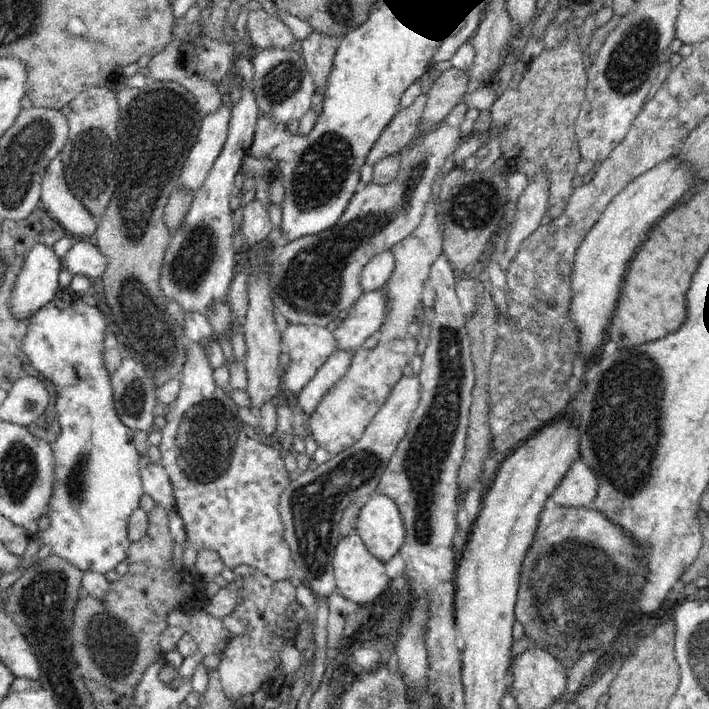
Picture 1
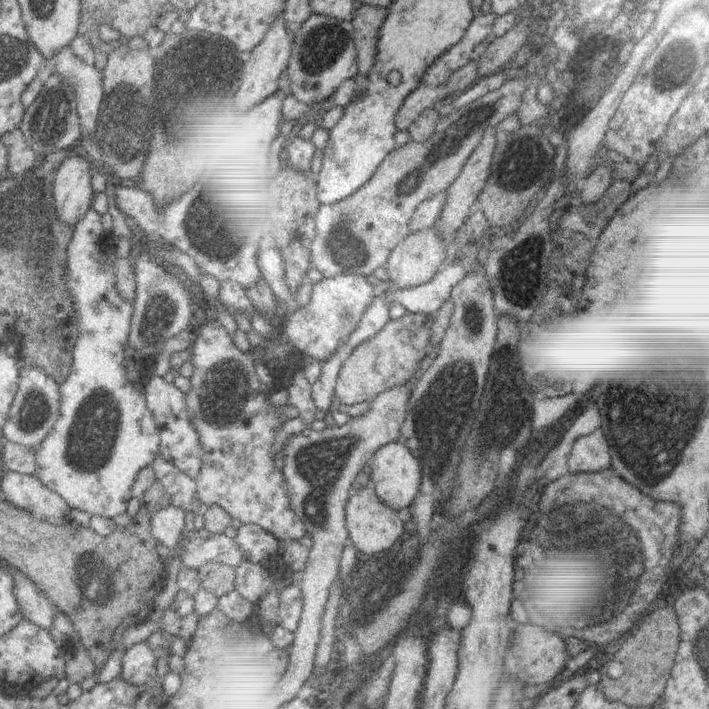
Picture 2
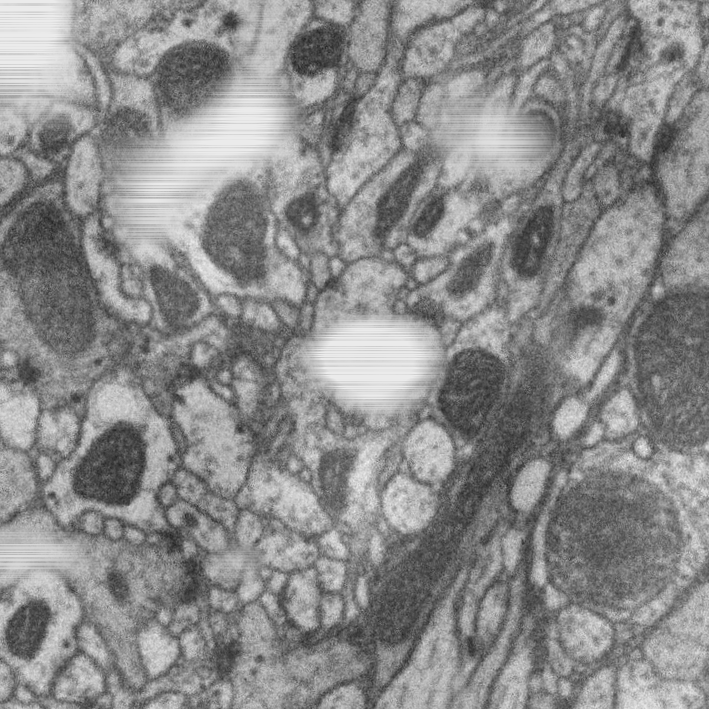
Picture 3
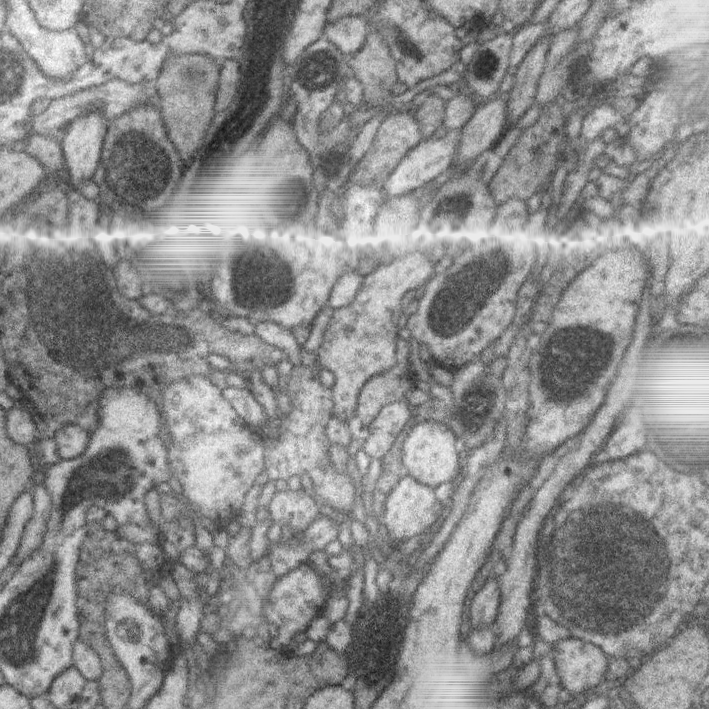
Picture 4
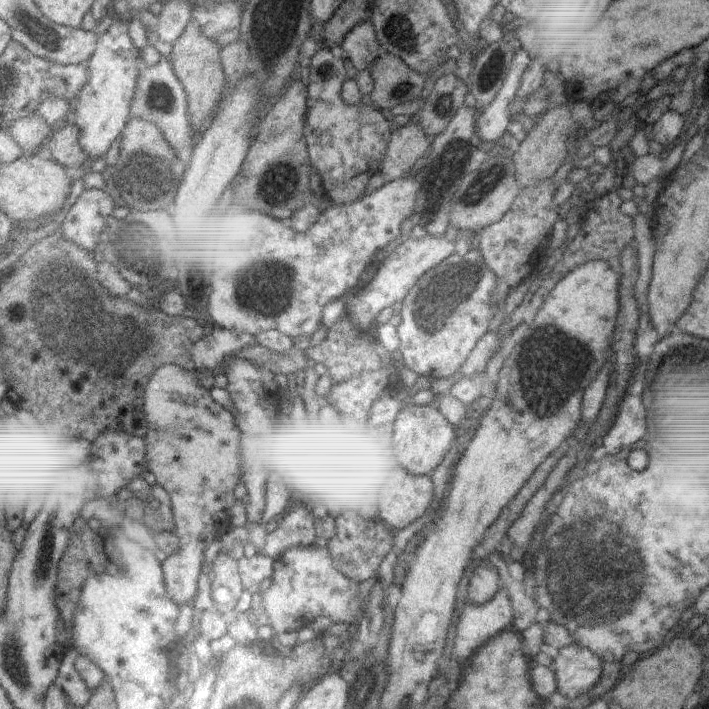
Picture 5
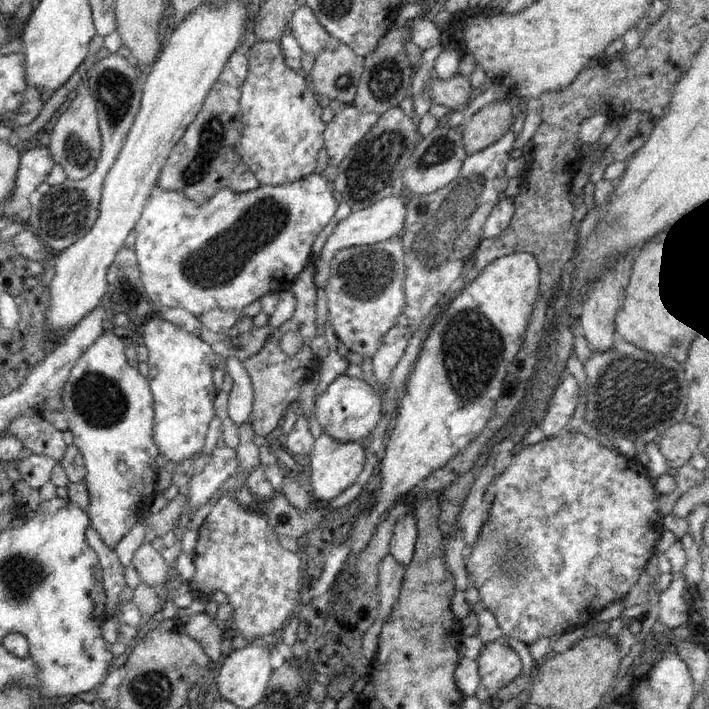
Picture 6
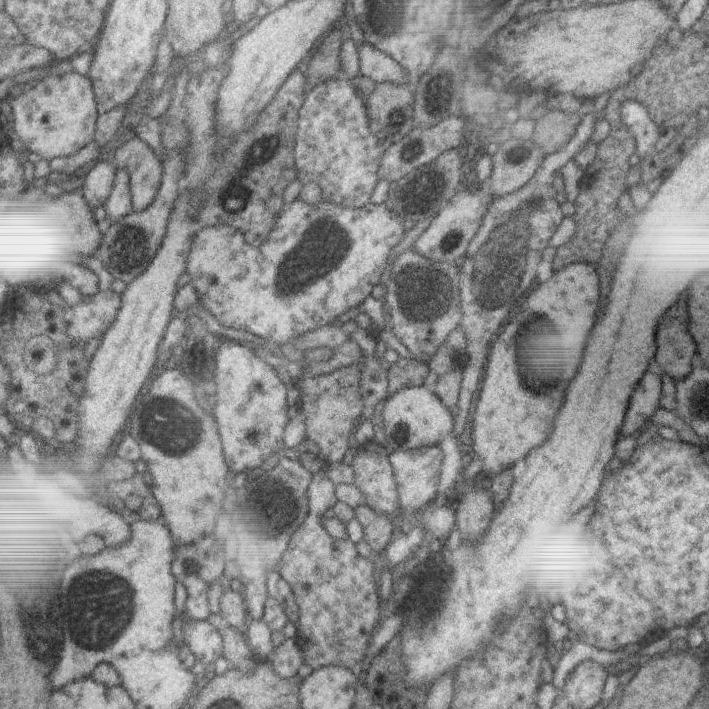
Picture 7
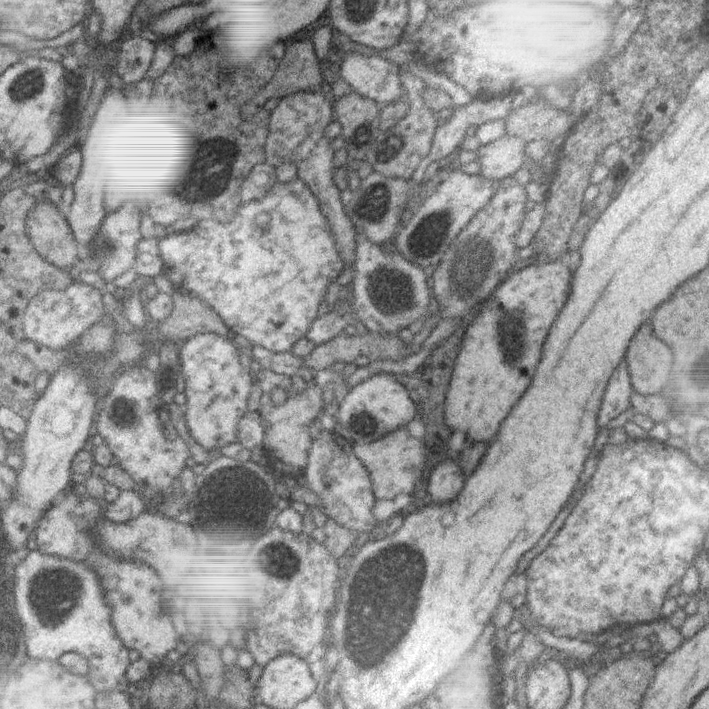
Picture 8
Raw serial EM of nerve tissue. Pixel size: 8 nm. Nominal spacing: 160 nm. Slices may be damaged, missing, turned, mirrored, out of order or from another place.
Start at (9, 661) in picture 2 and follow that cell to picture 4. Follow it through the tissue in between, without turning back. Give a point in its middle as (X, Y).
(65, 692)

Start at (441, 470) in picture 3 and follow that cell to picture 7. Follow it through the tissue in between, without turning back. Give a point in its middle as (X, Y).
(415, 418)

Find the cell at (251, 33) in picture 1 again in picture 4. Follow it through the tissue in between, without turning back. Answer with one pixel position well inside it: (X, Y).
(349, 33)

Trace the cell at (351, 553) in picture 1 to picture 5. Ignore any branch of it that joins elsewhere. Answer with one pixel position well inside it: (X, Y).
(404, 498)

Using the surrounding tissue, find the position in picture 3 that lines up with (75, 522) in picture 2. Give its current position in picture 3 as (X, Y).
(108, 534)

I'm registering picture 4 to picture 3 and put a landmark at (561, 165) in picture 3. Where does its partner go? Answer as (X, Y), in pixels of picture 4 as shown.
(558, 190)

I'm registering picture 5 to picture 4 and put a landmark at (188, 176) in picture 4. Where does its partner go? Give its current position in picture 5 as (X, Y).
(197, 176)

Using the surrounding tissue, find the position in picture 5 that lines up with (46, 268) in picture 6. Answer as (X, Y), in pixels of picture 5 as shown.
(113, 301)

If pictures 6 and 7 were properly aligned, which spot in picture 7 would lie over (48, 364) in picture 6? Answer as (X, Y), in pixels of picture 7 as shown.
(119, 397)

